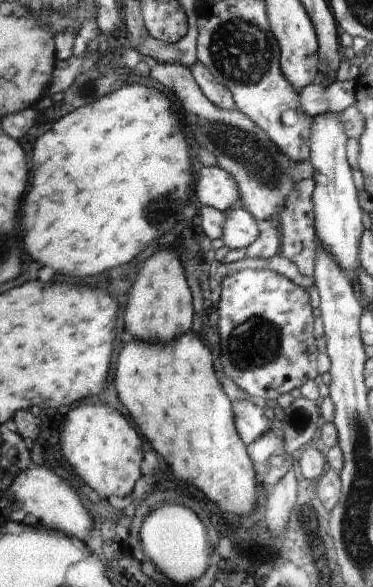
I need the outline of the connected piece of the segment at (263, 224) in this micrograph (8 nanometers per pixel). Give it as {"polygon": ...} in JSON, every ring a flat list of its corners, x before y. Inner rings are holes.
{"polygon":[[274,213,273,217,259,221,260,235,247,247,245,258,268,259,281,251,281,225,279,213]]}

